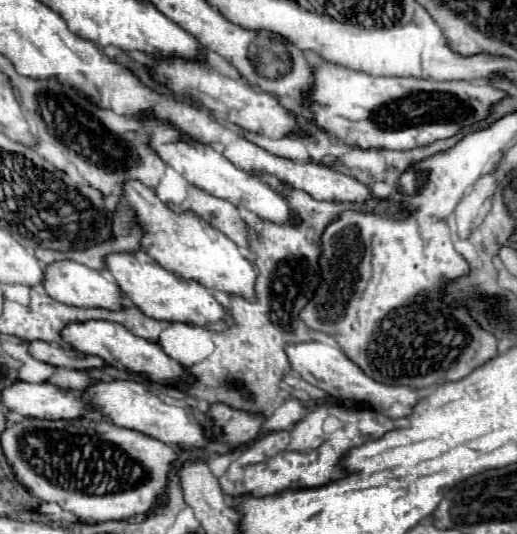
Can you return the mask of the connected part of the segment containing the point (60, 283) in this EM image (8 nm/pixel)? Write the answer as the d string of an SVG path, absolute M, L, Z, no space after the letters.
M59 261L59 263L51 263L45 269L45 281L43 281L45 291L49 293L49 297L53 297L55 301L61 301L63 305L73 305L73 307L101 307L101 309L121 309L123 305L123 293L119 289L119 285L115 281L111 281L109 277L105 277L103 273L89 269L81 263L75 261Z

